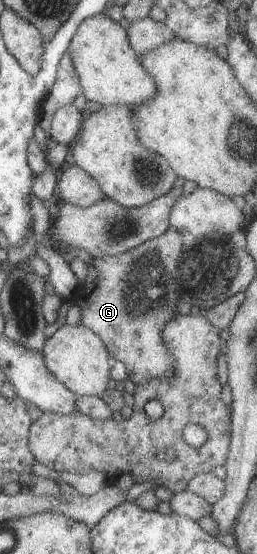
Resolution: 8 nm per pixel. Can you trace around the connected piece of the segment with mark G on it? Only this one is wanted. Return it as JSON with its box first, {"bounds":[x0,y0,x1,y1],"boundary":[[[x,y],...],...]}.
{"bounds":[73,227,195,385],"boundary":[[[168,227],[162,236],[118,256],[94,259],[87,277],[74,291],[73,303],[81,308],[80,322],[102,338],[113,362],[124,363],[135,385],[174,374],[175,360],[162,340],[162,328],[174,314],[195,311],[187,301],[178,300],[182,240],[179,230]]]}

